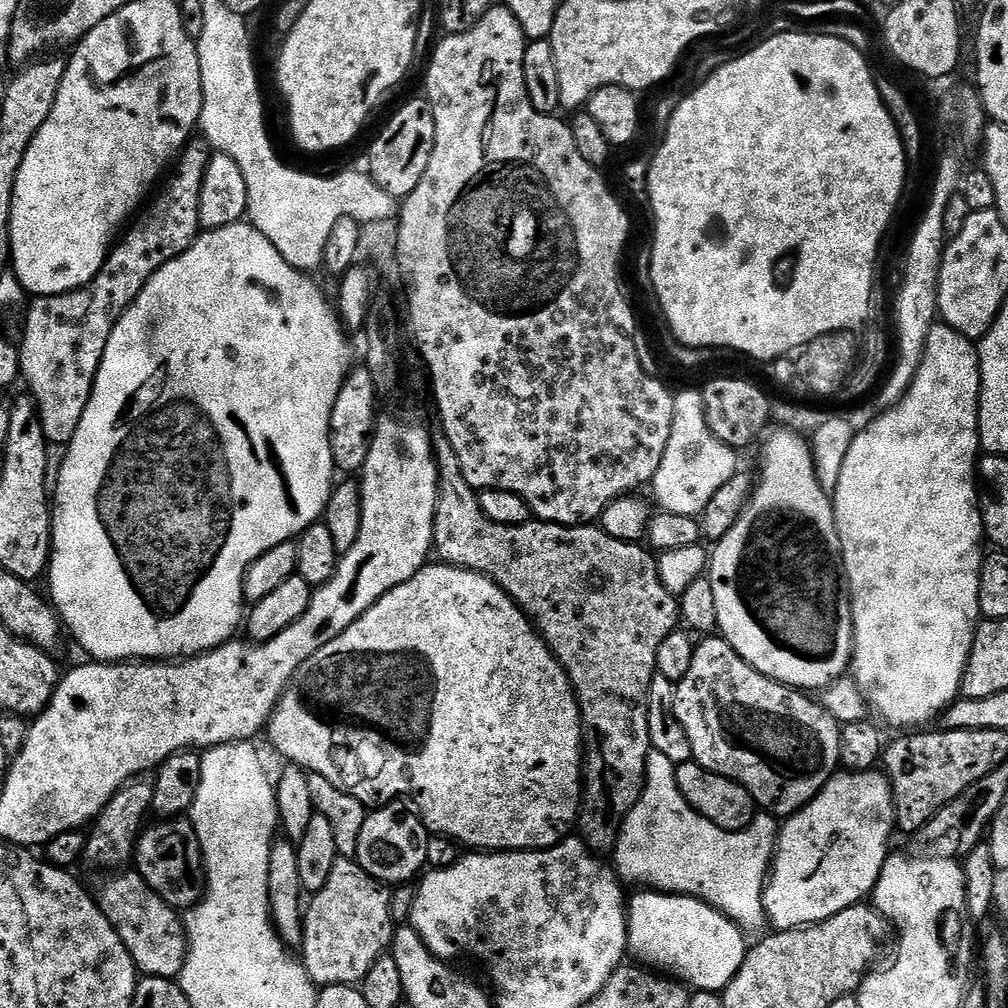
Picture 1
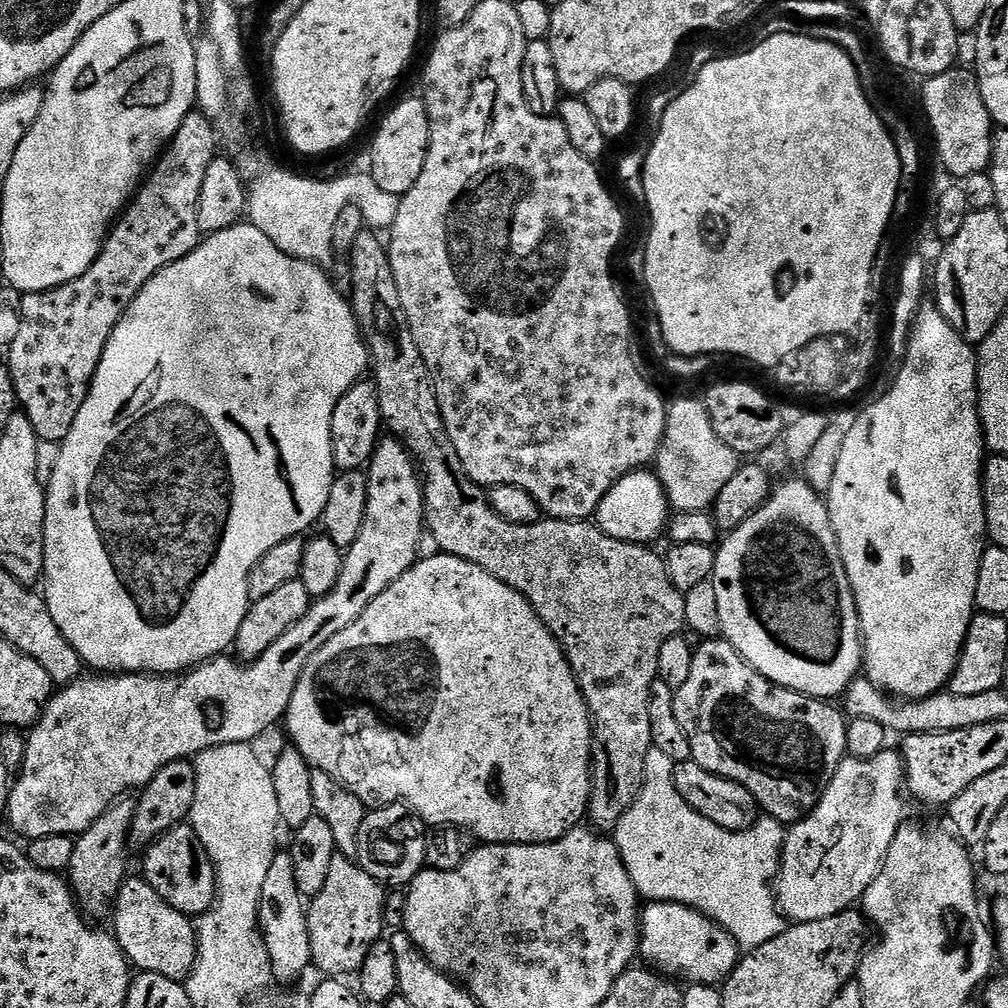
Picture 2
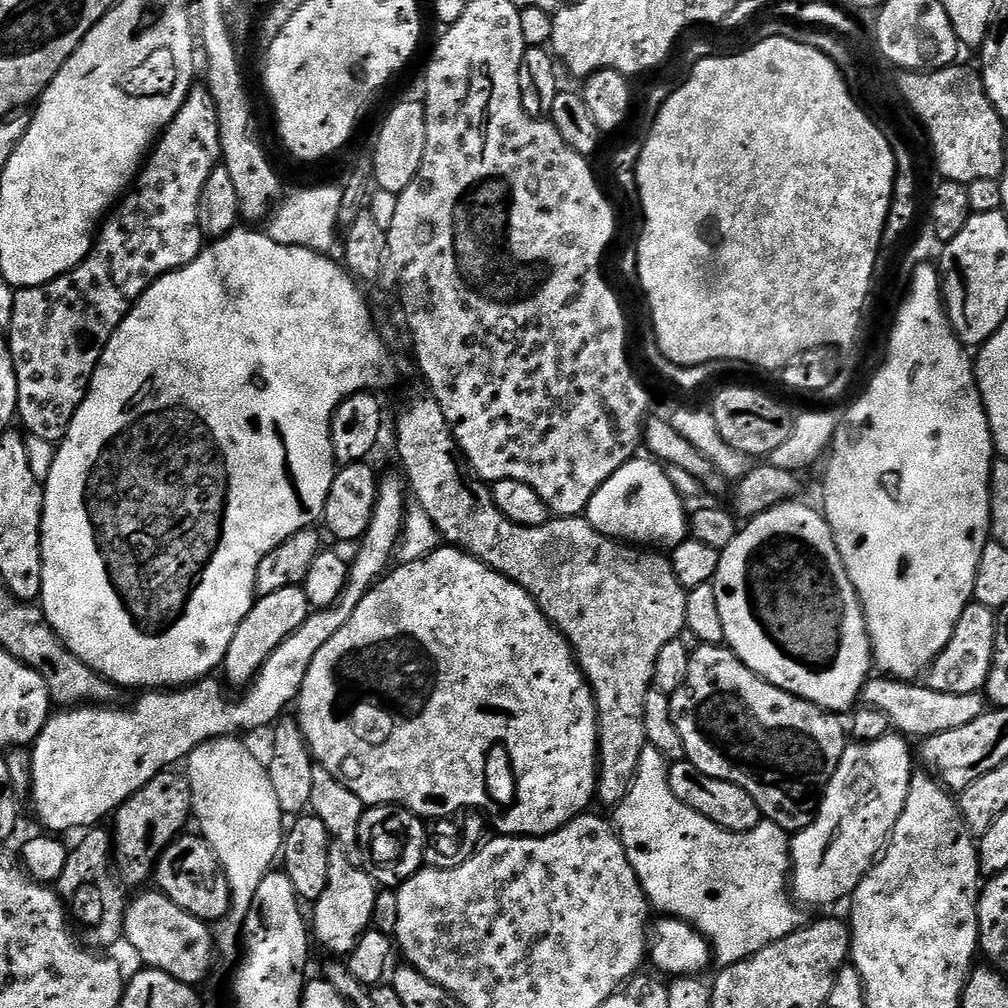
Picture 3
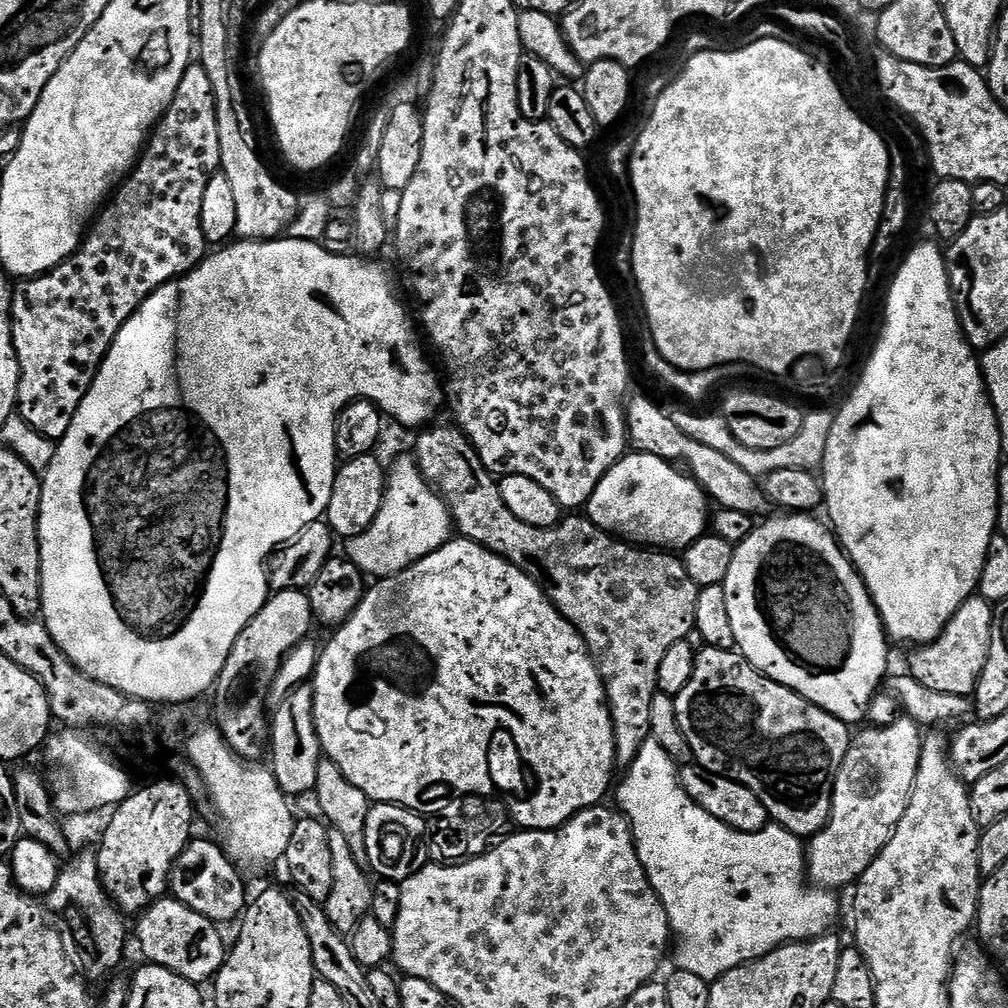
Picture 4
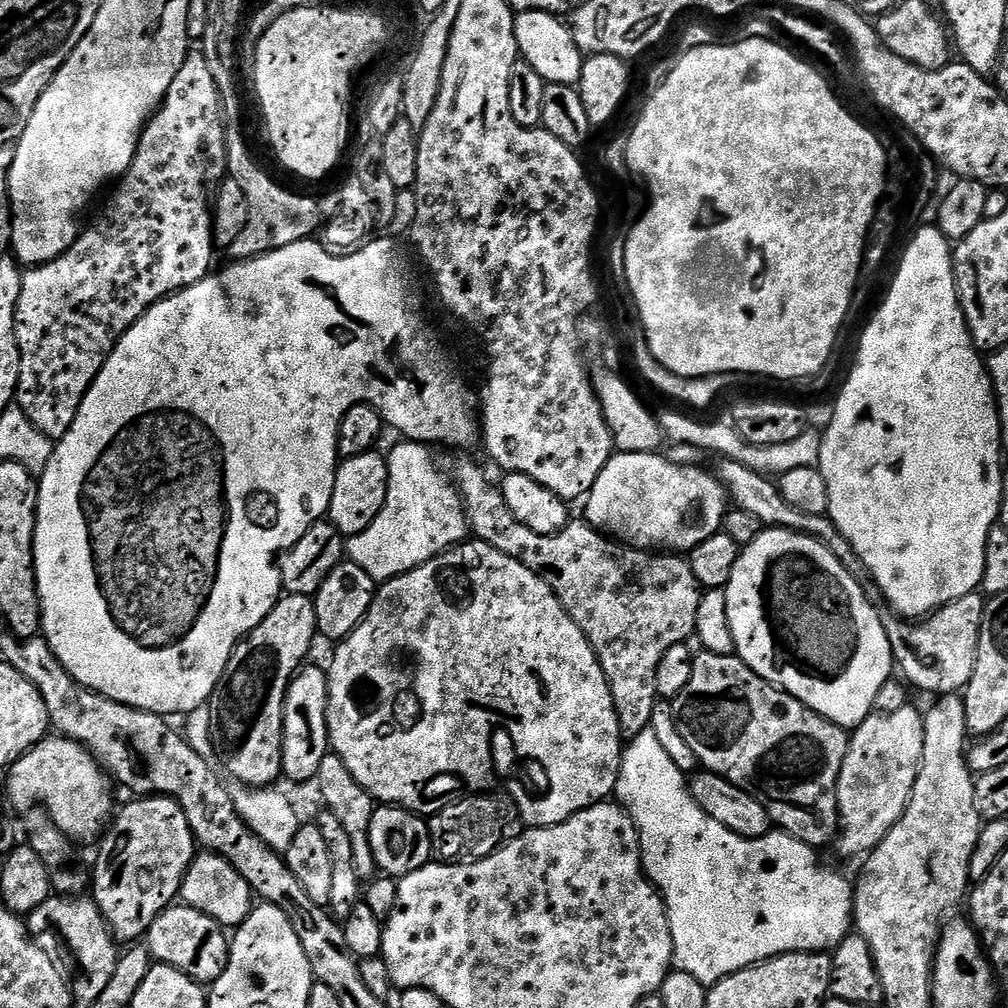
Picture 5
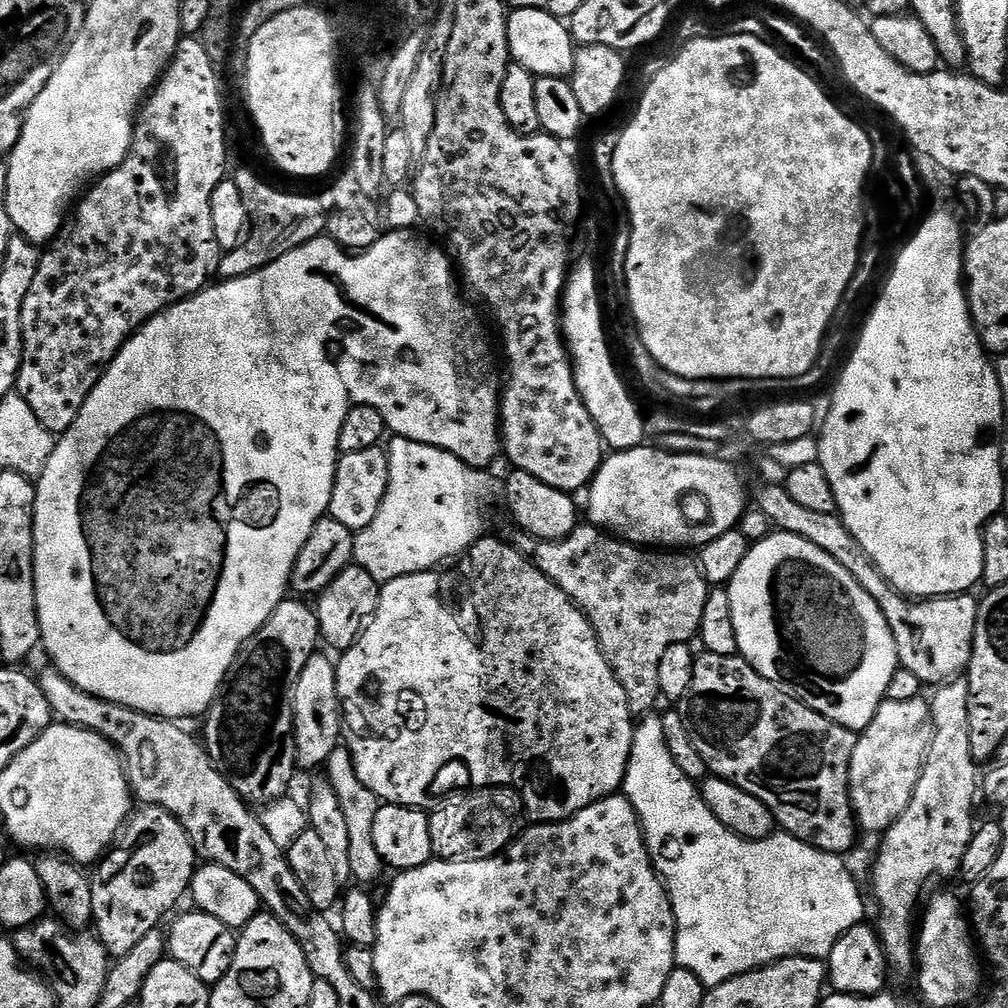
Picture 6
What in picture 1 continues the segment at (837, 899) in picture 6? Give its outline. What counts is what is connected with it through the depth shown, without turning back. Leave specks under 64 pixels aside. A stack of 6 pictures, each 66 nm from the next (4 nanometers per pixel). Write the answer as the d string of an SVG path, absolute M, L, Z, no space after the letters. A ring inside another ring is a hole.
M648 753L644 789L630 814L620 825L620 837L614 849L614 867L616 875L633 880L648 890L670 892L674 896L693 896L710 906L720 909L728 917L752 934L755 928L765 927L764 886L770 875L770 869L776 851L778 839L778 820L771 814L757 814L752 825L741 832L727 832L714 822L702 818L682 798L676 788L676 764L663 754Z

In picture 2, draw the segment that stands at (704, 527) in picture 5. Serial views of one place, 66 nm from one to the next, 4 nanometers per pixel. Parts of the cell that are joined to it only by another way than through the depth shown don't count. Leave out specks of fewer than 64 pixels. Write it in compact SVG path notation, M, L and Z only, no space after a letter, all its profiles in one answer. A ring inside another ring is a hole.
M652 470L632 472L622 478L602 498L594 517L595 523L610 538L618 538L631 544L651 545L651 540L663 537L670 520L670 505L660 478Z

